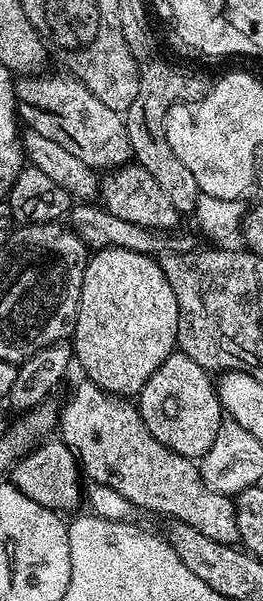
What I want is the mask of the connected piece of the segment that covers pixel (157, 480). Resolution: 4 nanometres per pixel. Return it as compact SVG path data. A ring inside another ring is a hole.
M81 379L81 382L69 393L69 398L59 409L59 437L77 456L78 464L84 476L92 484L106 485L111 491L119 491L123 499L127 499L138 510L150 509L153 513L162 513L165 519L176 519L195 527L195 531L203 531L207 539L215 539L224 545L237 545L237 523L233 497L224 497L205 488L201 478L201 470L190 458L171 451L147 427L141 418L140 408L132 400L117 397L113 393L103 391L93 381Z

